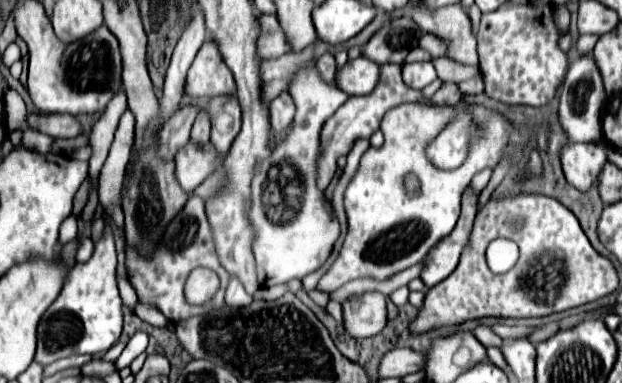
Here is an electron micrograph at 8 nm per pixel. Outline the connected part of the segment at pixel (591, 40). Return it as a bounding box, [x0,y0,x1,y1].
[576,35,598,53]

